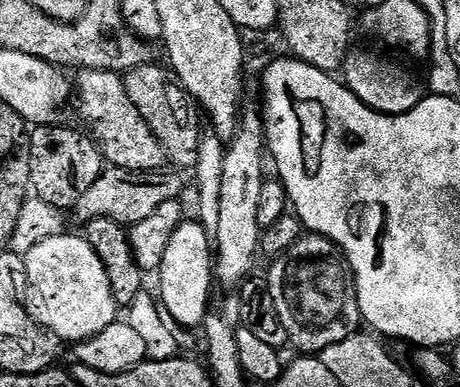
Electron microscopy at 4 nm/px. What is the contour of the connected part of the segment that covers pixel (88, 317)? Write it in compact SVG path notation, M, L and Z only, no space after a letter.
M66 232L43 240L24 256L24 260L24 277L29 277L41 301L40 317L62 343L85 342L118 321L119 307L113 293L113 281L109 279L109 271L102 264L101 257L84 236L77 235L76 238L72 232Z

